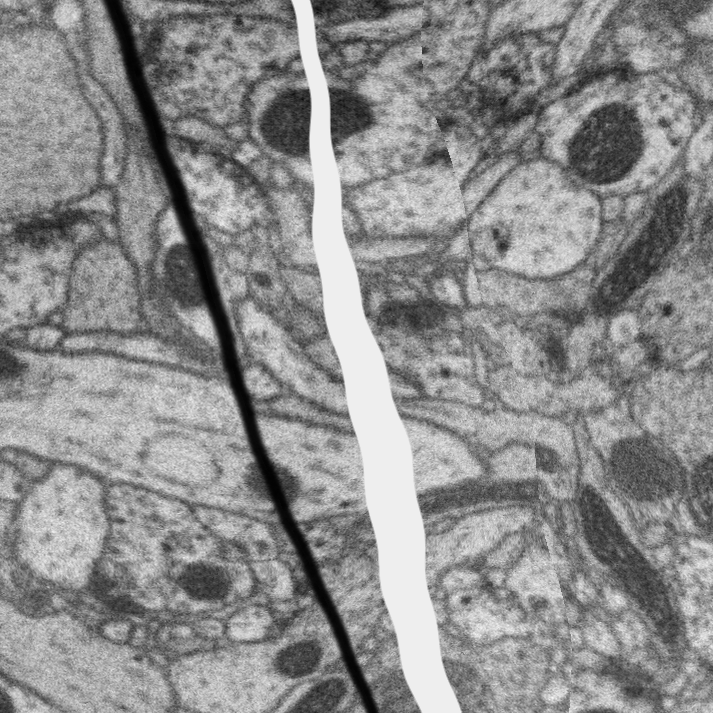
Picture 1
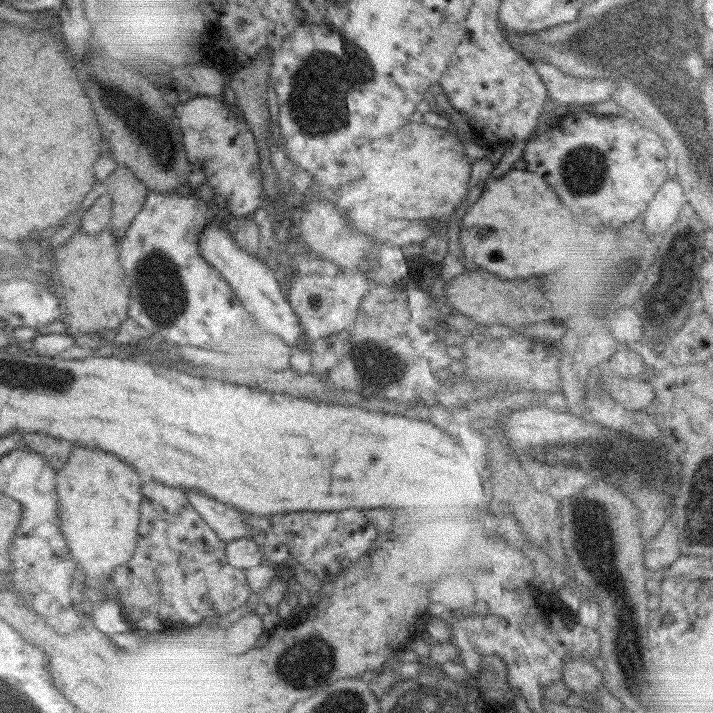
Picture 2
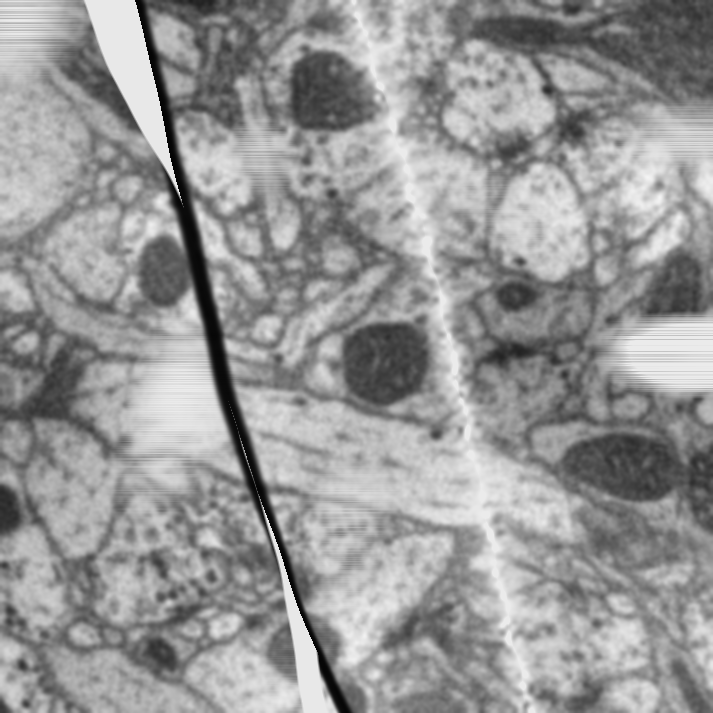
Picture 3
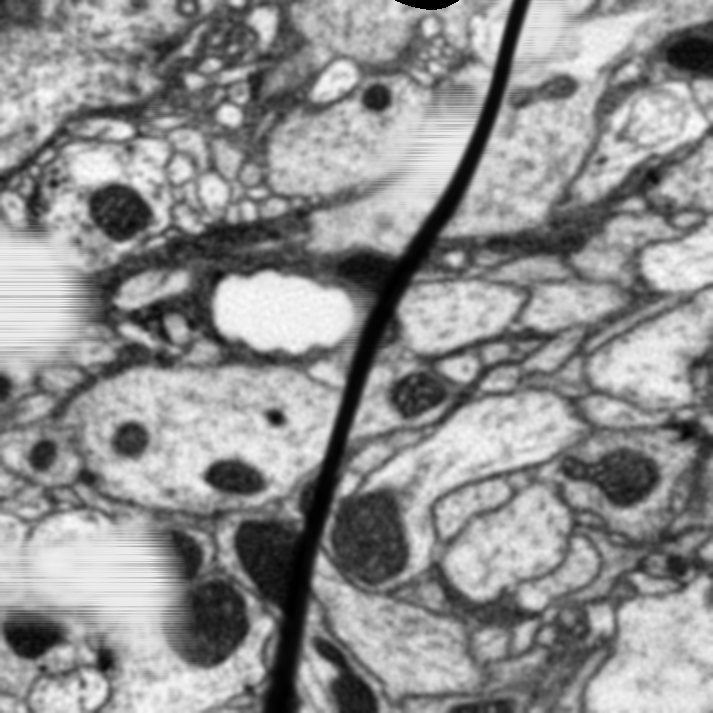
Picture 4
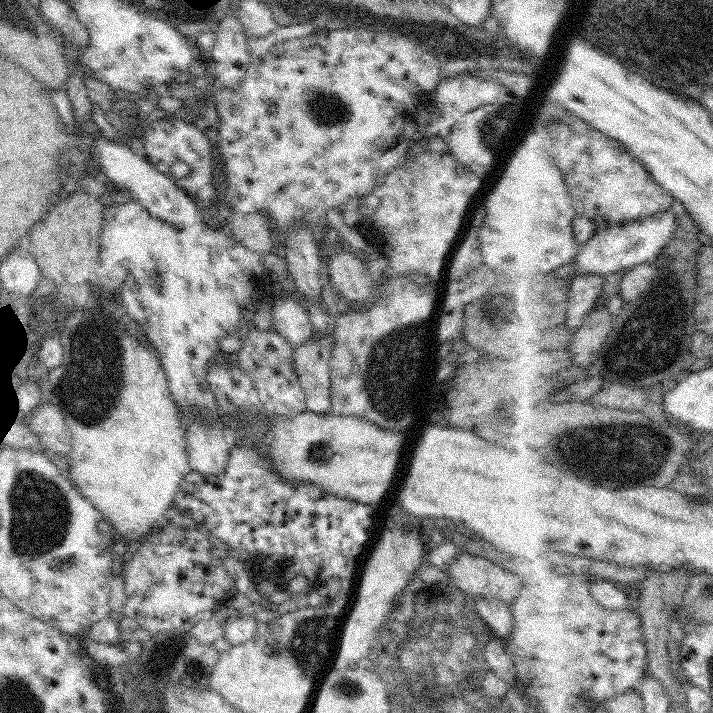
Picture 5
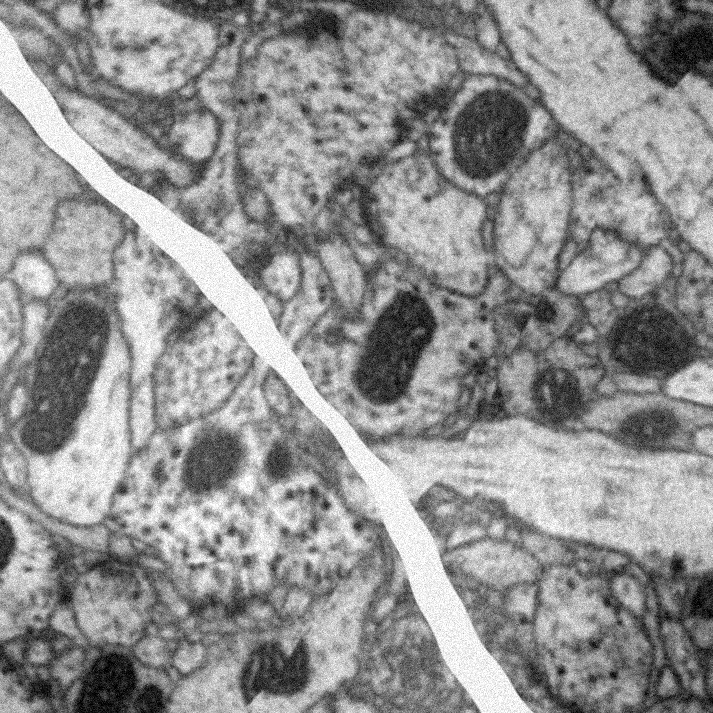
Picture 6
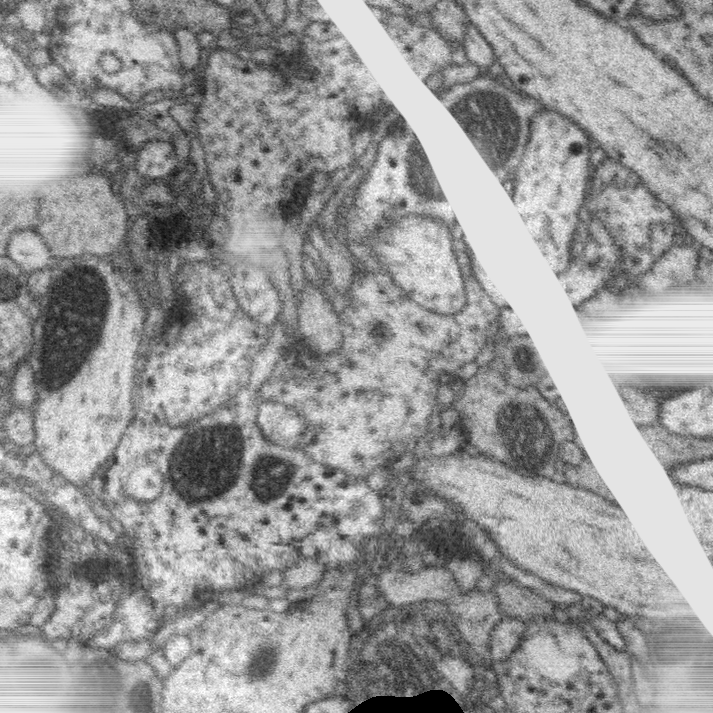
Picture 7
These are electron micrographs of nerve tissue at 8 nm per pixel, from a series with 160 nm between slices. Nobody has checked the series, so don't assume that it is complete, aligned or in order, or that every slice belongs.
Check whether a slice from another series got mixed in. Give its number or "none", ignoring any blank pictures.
4

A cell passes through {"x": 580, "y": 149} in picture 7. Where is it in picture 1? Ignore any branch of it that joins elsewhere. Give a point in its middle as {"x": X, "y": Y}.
{"x": 531, "y": 224}

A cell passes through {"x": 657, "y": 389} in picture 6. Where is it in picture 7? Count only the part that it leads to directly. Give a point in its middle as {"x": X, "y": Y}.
{"x": 637, "y": 408}

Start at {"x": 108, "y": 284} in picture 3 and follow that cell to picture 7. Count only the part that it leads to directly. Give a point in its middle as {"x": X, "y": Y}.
{"x": 81, "y": 215}

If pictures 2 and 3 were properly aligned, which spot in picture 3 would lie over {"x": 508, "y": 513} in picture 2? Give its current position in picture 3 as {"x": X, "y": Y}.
{"x": 518, "y": 525}

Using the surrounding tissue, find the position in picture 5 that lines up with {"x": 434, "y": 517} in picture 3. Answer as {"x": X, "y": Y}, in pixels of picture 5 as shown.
{"x": 412, "y": 500}

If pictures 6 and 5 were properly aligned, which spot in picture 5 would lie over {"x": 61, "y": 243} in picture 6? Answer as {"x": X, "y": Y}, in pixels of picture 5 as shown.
{"x": 47, "y": 235}

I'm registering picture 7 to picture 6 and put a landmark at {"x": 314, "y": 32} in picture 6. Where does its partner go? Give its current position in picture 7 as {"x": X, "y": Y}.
{"x": 273, "y": 54}

